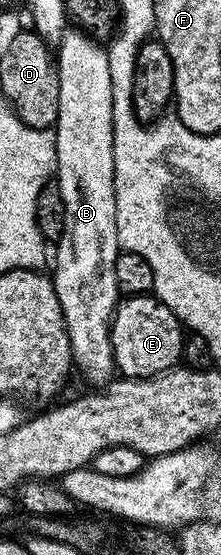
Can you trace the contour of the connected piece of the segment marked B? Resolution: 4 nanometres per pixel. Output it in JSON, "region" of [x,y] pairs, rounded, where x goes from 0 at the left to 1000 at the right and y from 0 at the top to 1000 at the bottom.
{"region":[[[303,56],[285,59],[281,72],[253,88],[253,115],[262,121],[262,148],[271,150],[271,193],[262,195],[262,218],[240,225],[235,238],[253,250],[253,279],[262,281],[262,301],[253,306],[253,330],[271,337],[271,351],[290,351],[290,423],[253,438],[249,452],[235,456],[235,477],[244,470],[244,492],[235,505],[253,517],[253,532],[271,539],[271,553],[290,560],[290,582],[317,613],[317,640],[330,656],[412,686],[412,695],[475,697],[493,694],[520,677],[516,641],[507,640],[507,618],[498,616],[498,577],[516,571],[516,559],[534,555],[543,530],[525,510],[525,467],[543,454],[529,431],[525,395],[525,344],[516,342],[516,148],[520,133],[498,133],[507,112],[498,97],[475,86],[443,81],[448,76],[421,65],[371,56]]]}

